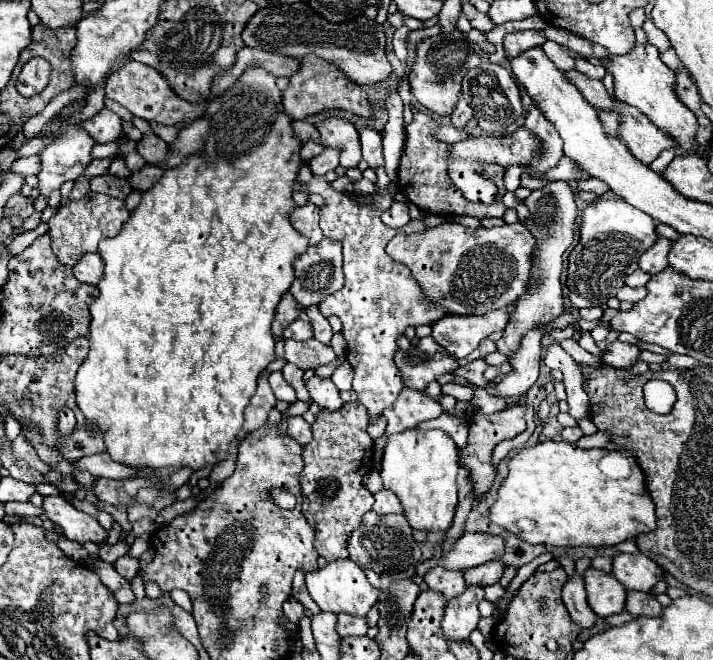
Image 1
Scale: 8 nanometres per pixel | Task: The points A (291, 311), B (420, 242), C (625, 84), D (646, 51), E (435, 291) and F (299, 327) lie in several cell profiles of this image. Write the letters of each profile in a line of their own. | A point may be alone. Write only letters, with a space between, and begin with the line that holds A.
A
B E
C D
F

